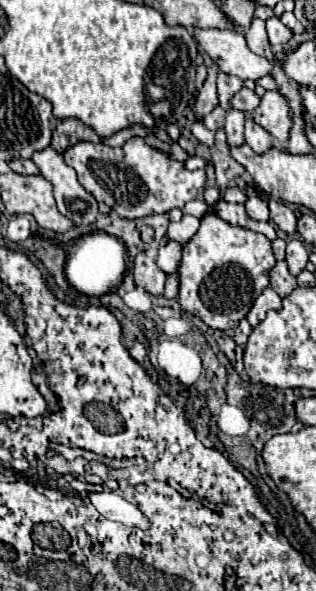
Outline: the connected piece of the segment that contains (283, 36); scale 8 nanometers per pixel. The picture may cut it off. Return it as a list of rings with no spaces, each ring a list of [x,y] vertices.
[[[270,17],[266,21],[266,31],[268,31],[272,47],[282,47],[292,37],[292,33],[286,29],[286,25],[278,17]]]

